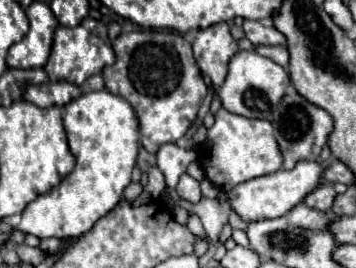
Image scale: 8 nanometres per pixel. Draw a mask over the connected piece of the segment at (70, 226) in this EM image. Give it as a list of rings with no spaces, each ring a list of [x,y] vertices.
[[[108,90],[82,94],[80,98],[64,106],[64,128],[68,134],[70,150],[78,160],[76,168],[52,192],[40,194],[26,206],[26,210],[22,212],[22,222],[16,226],[16,230],[20,230],[22,234],[34,234],[38,238],[82,236],[96,224],[98,218],[106,216],[120,202],[124,188],[130,184],[130,176],[136,166],[136,156],[140,150],[140,126],[134,108],[122,96],[114,96]]]

